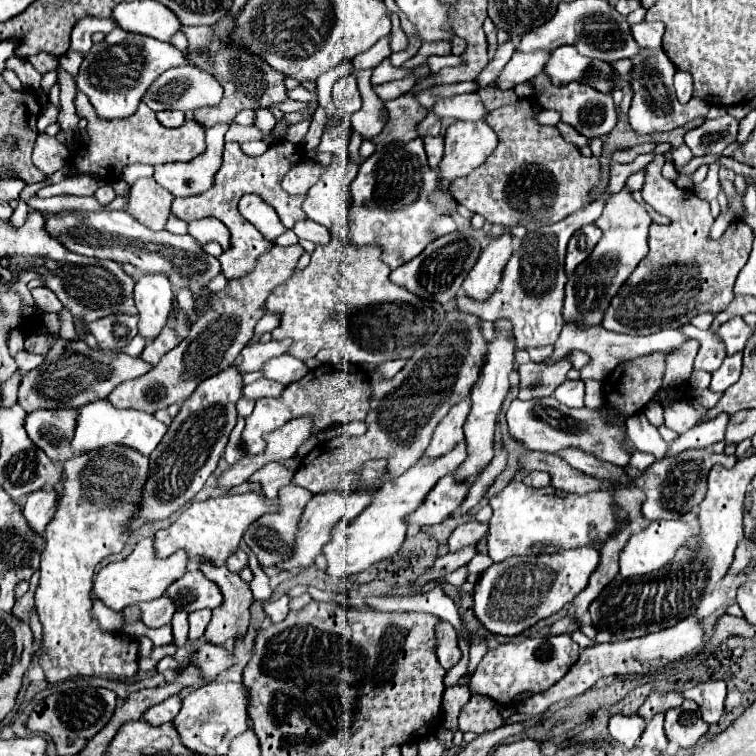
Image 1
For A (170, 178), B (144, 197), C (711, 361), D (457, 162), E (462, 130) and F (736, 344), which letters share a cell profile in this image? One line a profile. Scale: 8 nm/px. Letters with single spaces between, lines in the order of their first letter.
A
B
C
D E
F

